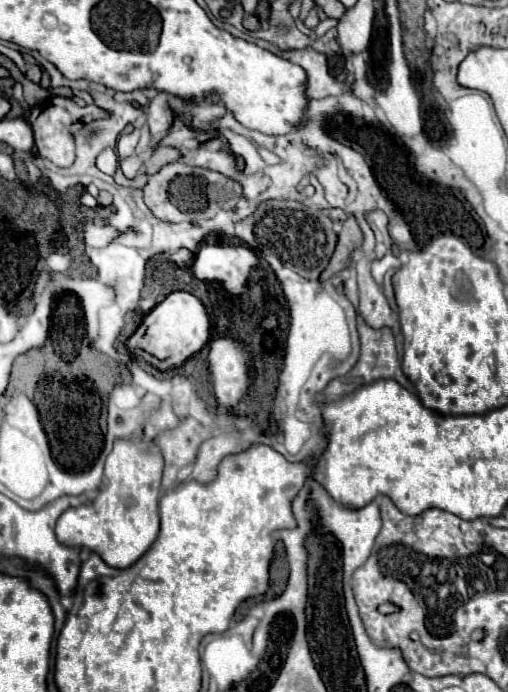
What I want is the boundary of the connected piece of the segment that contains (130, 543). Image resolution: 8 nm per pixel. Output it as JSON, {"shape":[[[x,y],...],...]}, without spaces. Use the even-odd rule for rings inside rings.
{"shape":[[[116,440],[106,466],[128,466],[126,470],[108,470],[108,478],[100,488],[100,496],[84,506],[68,508],[56,522],[56,538],[64,546],[88,548],[100,554],[112,568],[128,568],[144,550],[152,546],[160,530],[158,500],[162,480],[162,454],[154,444],[144,446],[142,440]]]}

